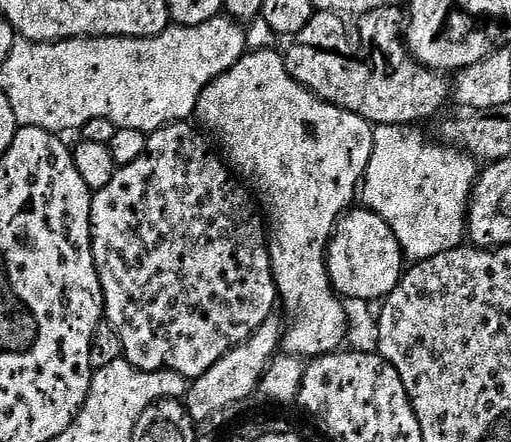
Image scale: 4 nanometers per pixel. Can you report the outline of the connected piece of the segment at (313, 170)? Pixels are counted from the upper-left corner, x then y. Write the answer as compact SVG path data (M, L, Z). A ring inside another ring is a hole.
M247 51L245 56L238 59L236 66L217 76L202 91L196 120L211 137L214 135L222 143L221 151L229 167L250 189L264 213L270 242L270 265L278 287L278 299L281 307L286 307L286 316L290 319L290 325L287 323L282 333L281 351L299 358L317 358L339 351L346 334L345 306L343 297L330 285L326 248L338 219L359 195L368 158L372 158L374 128L364 118L321 100L300 86L300 82L288 74L281 51Z

